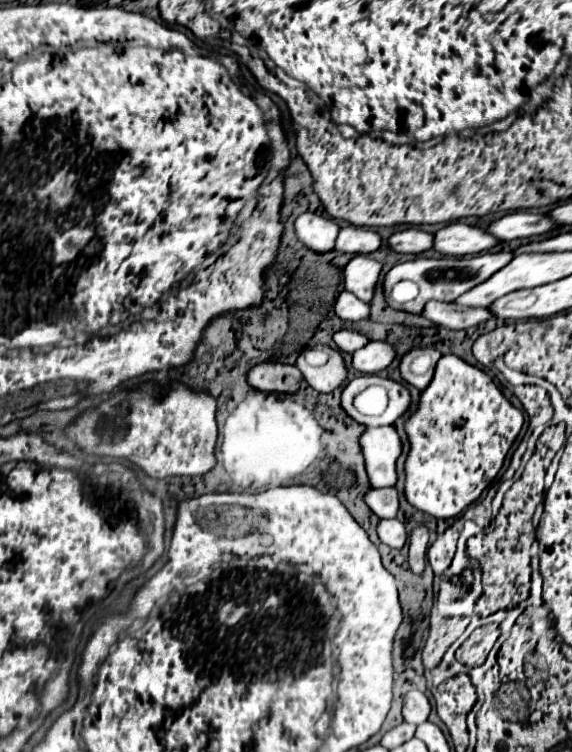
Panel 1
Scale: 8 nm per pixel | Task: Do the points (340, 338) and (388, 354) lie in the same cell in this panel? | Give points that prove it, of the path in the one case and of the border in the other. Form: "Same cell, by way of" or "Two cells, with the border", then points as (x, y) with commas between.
Two cells, with the border (351, 354), (354, 353), (354, 351), (357, 351), (358, 349), (364, 347), (366, 343), (369, 343), (369, 341)

